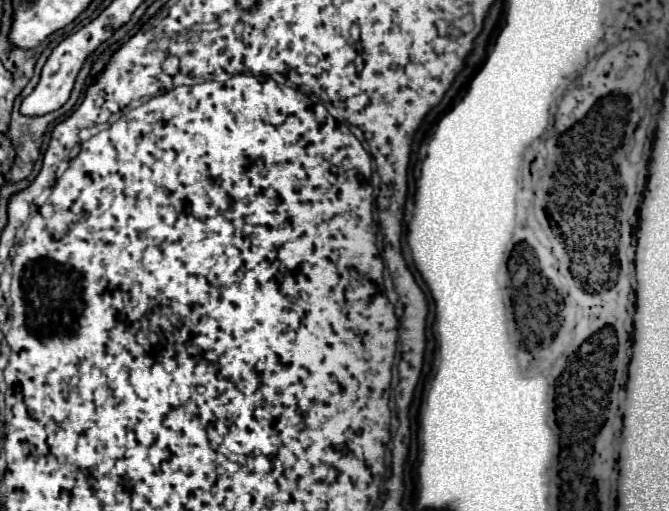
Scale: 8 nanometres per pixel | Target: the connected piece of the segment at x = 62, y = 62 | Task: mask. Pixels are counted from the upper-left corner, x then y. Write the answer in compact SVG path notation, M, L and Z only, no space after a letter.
M108 8L104 14L100 14L96 20L92 20L90 24L86 24L82 30L78 30L76 34L64 38L54 50L52 54L48 56L44 68L42 68L42 74L40 74L40 82L38 86L22 100L20 104L20 114L24 116L44 116L48 112L54 112L58 110L62 104L66 104L66 100L70 98L70 92L72 92L72 86L74 86L74 80L84 64L84 60L88 58L90 52L94 52L104 40L108 40L112 36L112 30L108 26L118 26L116 22L120 22L124 18L124 14L120 16L112 16L112 10Z

